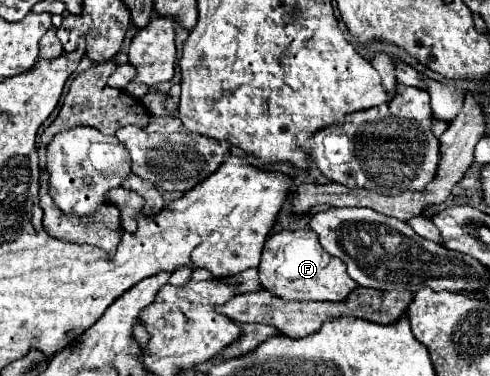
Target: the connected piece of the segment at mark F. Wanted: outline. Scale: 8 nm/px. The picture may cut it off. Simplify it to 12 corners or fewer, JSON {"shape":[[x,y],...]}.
{"shape":[[311,229],[269,235],[259,279],[285,301],[357,287]]}

